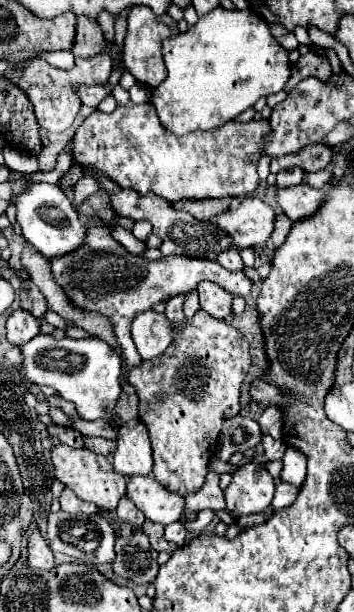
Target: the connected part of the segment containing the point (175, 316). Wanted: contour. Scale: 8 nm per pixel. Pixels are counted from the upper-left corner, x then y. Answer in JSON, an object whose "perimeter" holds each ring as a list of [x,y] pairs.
{"perimeter":[[[183,294],[173,296],[173,298],[167,302],[167,310],[165,310],[165,316],[175,324],[177,330],[181,330],[183,324],[185,324],[185,320],[187,320],[185,314],[183,314],[183,300],[185,300]]]}

